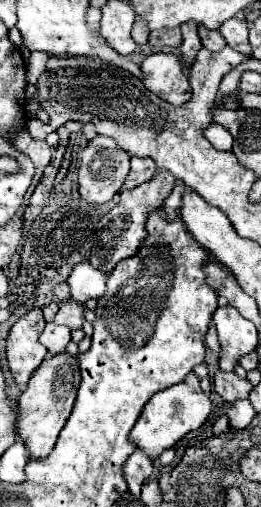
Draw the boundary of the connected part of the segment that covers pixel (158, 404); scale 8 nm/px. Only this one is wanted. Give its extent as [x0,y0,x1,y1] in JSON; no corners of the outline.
[131,372,211,460]

